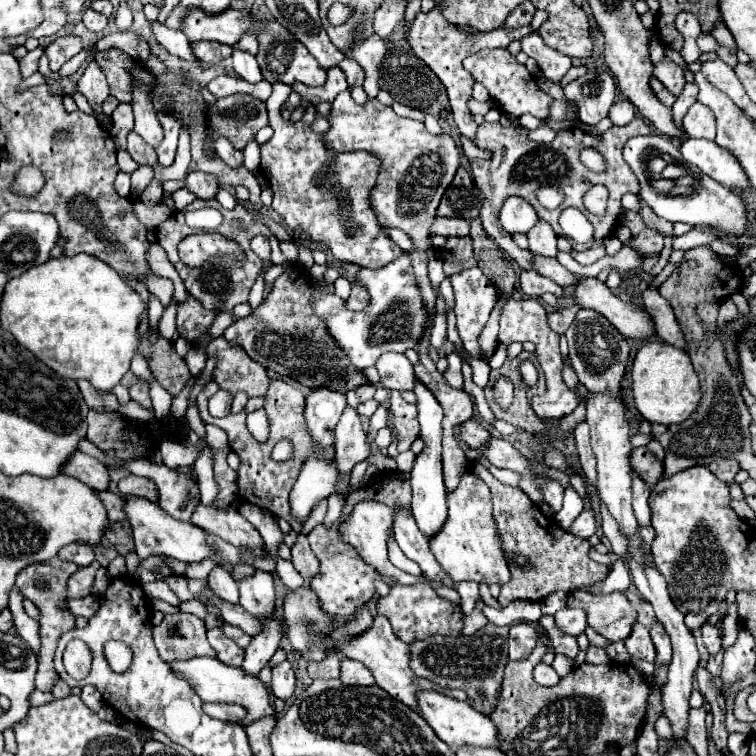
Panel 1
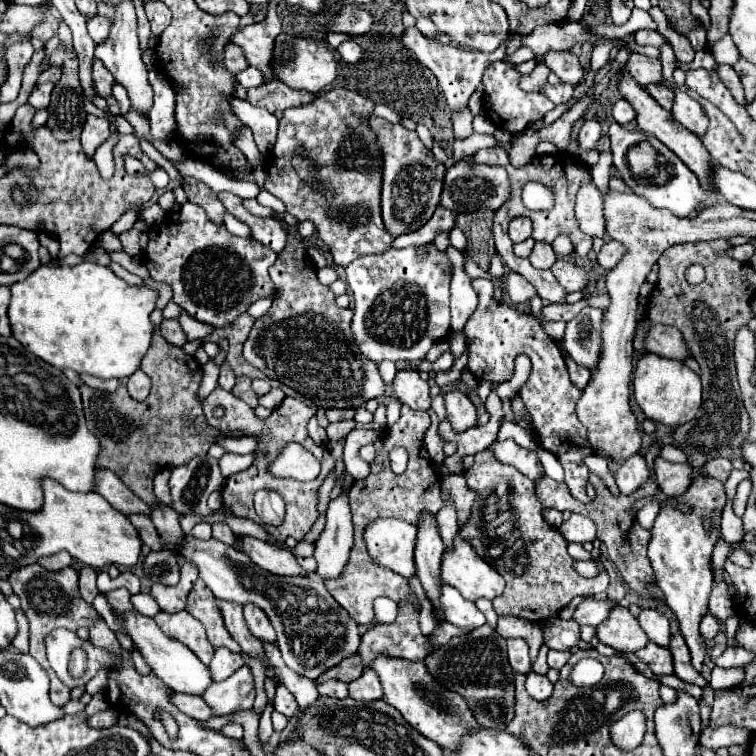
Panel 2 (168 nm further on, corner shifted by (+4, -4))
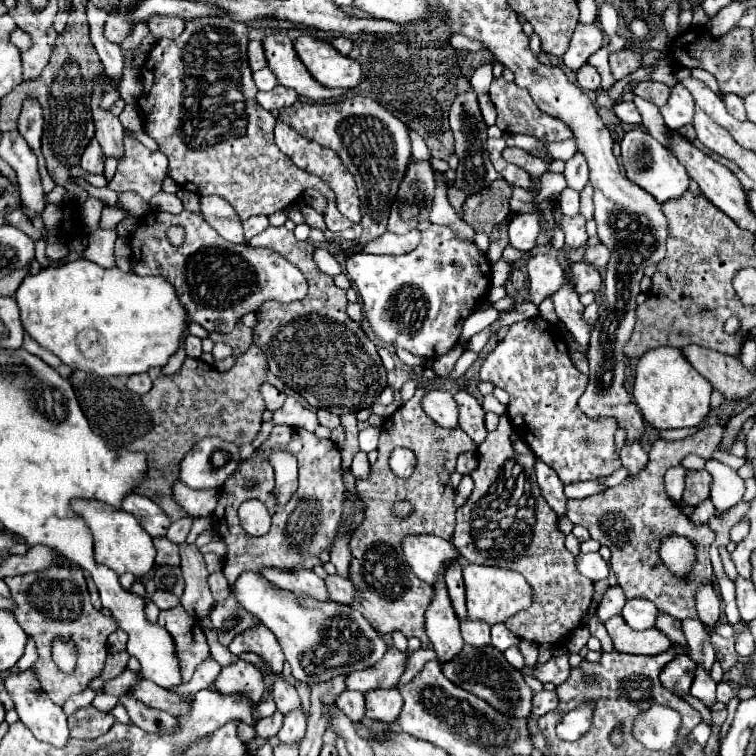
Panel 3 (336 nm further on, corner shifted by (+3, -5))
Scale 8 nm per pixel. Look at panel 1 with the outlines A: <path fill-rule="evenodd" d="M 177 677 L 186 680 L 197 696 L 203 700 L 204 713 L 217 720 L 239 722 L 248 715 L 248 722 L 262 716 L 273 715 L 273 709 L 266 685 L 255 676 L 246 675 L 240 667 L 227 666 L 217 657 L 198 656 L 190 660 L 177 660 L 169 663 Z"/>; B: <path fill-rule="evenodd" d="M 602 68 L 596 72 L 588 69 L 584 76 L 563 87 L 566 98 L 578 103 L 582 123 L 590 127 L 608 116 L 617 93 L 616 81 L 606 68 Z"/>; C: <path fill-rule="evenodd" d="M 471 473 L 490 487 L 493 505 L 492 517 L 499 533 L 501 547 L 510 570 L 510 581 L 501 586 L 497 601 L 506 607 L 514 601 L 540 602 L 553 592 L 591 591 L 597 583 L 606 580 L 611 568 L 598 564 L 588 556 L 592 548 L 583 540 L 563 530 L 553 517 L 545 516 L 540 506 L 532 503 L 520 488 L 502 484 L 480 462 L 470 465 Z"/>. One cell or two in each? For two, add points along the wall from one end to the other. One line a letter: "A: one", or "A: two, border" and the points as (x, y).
A: two, border (203, 702), (225, 701), (239, 703), (246, 710), (247, 714)
B: one
C: one

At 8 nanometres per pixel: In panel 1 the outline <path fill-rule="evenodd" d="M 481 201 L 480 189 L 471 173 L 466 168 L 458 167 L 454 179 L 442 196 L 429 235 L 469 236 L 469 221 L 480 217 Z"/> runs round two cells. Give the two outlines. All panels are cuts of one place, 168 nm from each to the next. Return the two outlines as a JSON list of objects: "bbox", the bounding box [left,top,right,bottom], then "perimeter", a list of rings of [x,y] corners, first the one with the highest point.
[{"bbox":[437,167,482,219],"perimeter":[[[458,167],[454,179],[444,192],[437,216],[472,219],[480,217],[482,197],[471,173],[466,168]]]},{"bbox":[429,216,469,237],"perimeter":[[[437,216],[432,221],[429,235],[436,236],[440,234],[444,237],[466,237],[469,236],[469,231],[469,220]]]}]

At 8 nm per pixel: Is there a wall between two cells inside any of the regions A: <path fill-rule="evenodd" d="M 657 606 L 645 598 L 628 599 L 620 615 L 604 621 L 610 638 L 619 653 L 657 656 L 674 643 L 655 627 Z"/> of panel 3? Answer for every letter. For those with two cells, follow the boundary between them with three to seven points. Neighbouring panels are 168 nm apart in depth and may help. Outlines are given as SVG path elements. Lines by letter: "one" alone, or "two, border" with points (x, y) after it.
A: two, border (621, 614), (622, 618), (634, 629), (645, 630), (652, 626), (654, 627)

